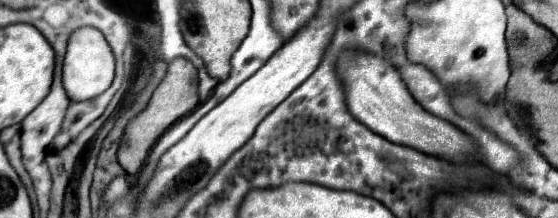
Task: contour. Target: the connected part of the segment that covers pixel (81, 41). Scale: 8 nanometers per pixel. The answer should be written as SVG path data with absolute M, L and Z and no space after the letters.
M90 26L76 28L68 38L68 46L66 46L64 62L62 62L62 84L68 98L90 100L102 94L112 84L112 78L114 78L114 56L104 36Z

